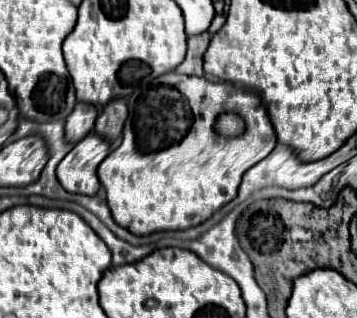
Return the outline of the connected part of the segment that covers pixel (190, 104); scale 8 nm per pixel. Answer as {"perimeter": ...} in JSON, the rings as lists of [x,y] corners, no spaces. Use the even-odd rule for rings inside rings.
{"perimeter":[[[166,73],[166,75],[160,75],[156,81],[152,81],[150,87],[144,87],[144,89],[138,89],[136,93],[132,93],[132,97],[128,97],[128,107],[130,107],[130,117],[128,117],[128,121],[124,125],[122,143],[120,143],[118,149],[114,149],[104,159],[104,163],[100,163],[98,177],[100,177],[102,187],[106,189],[108,207],[112,211],[114,221],[120,227],[128,229],[130,233],[134,233],[134,235],[150,235],[150,233],[156,233],[156,231],[180,231],[180,229],[190,229],[190,227],[196,227],[196,225],[204,223],[206,219],[212,217],[214,211],[218,211],[222,205],[230,203],[236,197],[238,185],[242,181],[242,175],[252,165],[256,165],[258,161],[262,161],[264,157],[268,157],[268,153],[272,153],[272,149],[276,147],[276,133],[274,133],[274,127],[270,123],[270,117],[266,113],[266,107],[260,101],[260,97],[256,93],[252,93],[252,91],[236,89],[230,83],[212,83],[212,81],[204,79],[204,77],[188,77],[188,75],[178,75],[178,73]],[[224,113],[236,113],[236,115],[240,115],[242,121],[244,121],[244,133],[240,133],[238,137],[224,137],[224,135],[216,133],[214,131],[214,123]]]}

